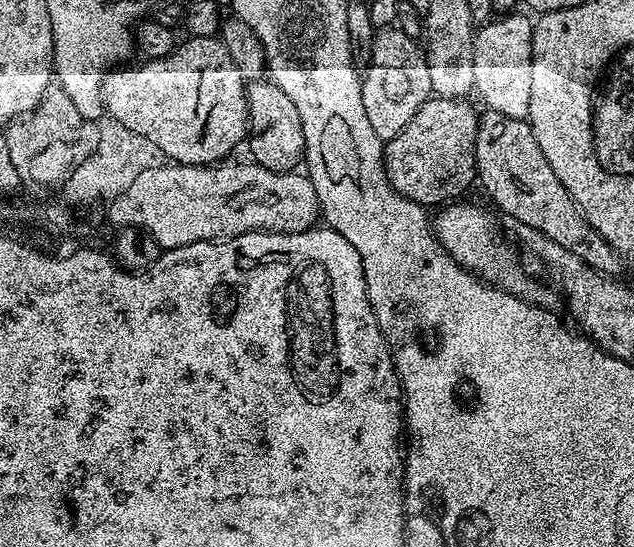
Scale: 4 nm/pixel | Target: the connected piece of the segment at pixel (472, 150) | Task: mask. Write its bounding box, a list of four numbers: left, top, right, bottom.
[384,98,480,195]

